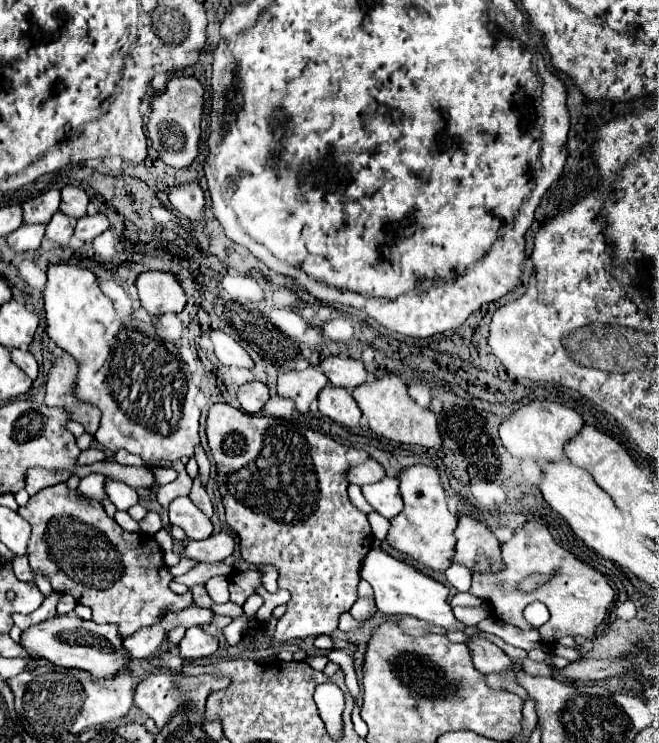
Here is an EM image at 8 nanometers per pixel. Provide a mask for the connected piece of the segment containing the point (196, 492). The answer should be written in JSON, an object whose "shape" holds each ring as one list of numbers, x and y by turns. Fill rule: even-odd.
{"shape":[[198,477,194,479,194,487,192,487,192,491,190,491,188,497,192,499,192,503,194,503,202,513,206,513,208,517,212,517,212,513,214,513,212,503,210,503,210,499,208,499,208,493,206,493,204,485,200,485,200,479,198,479]]}

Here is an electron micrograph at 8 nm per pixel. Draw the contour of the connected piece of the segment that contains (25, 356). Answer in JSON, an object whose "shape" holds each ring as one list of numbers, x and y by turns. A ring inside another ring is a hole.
{"shape":[[12,349,12,361,34,381,38,375,38,363,34,359,34,355,30,351,22,351,22,349]]}

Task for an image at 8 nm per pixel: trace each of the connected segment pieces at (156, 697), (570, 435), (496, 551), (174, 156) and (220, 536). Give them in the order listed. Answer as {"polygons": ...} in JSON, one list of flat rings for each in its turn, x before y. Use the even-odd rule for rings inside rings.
{"polygons":[[[158,673,158,675,148,675,138,687,136,687,136,695,134,695,134,705,140,707,150,719,154,719,156,727,164,727,164,723,168,723,168,719,172,719,172,715,180,709,180,707,192,707,196,711,204,709,204,703,210,691,220,689,220,687,228,687,230,681,218,675,166,675,166,673]],[[532,401,520,407,516,413,512,413,508,419,504,419,504,423,500,425,500,439,504,447,518,459,556,463,564,459,564,445,580,433,582,425,584,425,582,417,560,403]],[[460,515,456,525,456,547,452,563,460,563,474,573,498,573,504,569,500,543,480,521]],[[174,77,172,81,168,81,168,87,162,95,152,97,148,137,152,141,152,147,158,151,160,159,174,169,190,167,200,153,198,141,200,141,200,119,204,109,202,95,204,89,196,77]],[[216,533,202,541,188,541,182,557,198,563,218,563,234,553,234,537,230,533]]]}

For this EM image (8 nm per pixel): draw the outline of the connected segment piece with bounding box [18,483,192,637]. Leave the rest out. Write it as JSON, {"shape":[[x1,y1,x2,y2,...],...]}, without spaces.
{"shape":[[66,483,38,491,34,497,30,497,28,505,18,509,18,515,32,527,32,539,28,539,30,569,36,575,48,577,54,591,68,593,78,603,88,605,96,623,116,623,122,637,130,637,138,629,158,623,168,611,180,611,192,605,190,593,176,595,170,591,168,585,172,581,172,575,164,567,164,553,160,545,150,535,124,531,114,519,106,515,100,503,84,499,76,491,70,491]]}

